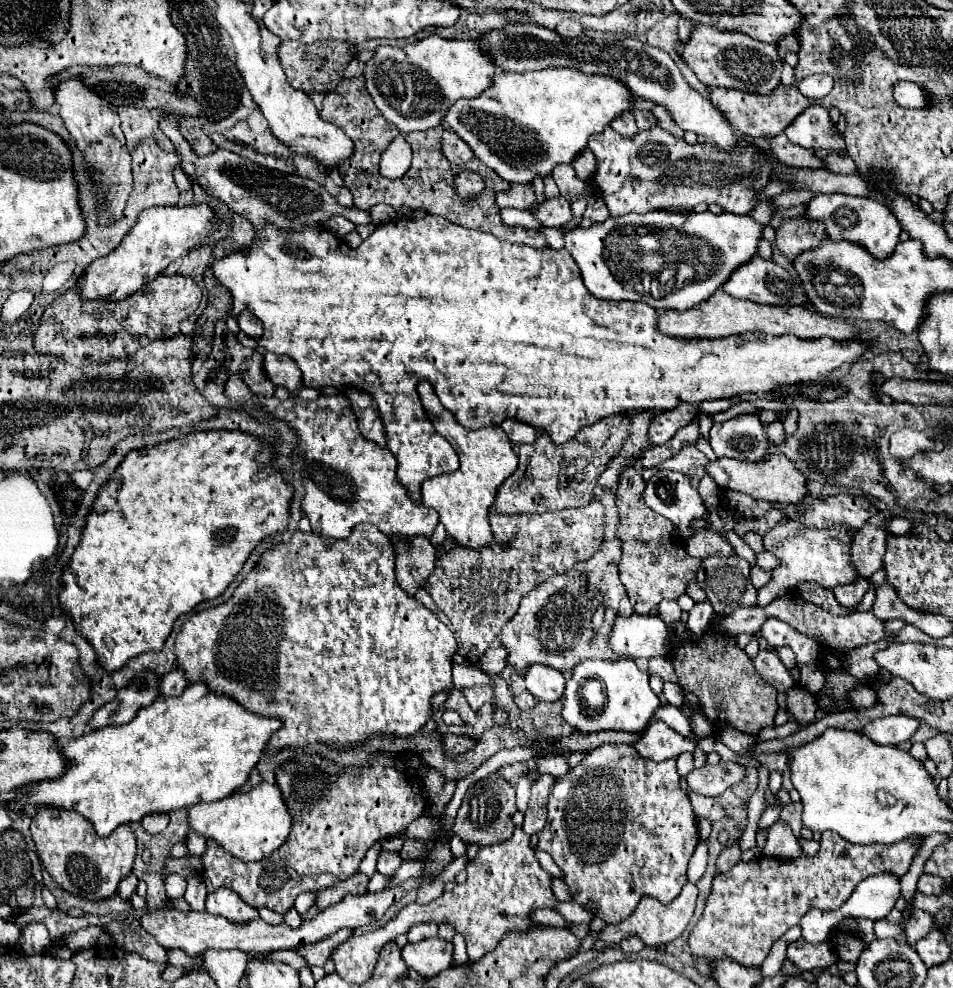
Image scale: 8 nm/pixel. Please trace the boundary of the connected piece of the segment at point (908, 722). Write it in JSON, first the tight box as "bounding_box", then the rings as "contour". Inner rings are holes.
{"bounding_box":[862,714,920,746],"contour":[[[896,714],[896,716],[878,718],[870,724],[866,724],[862,734],[868,736],[876,744],[898,746],[900,742],[910,740],[916,734],[918,726],[920,726],[920,722],[916,718],[912,718],[908,714]]]}

